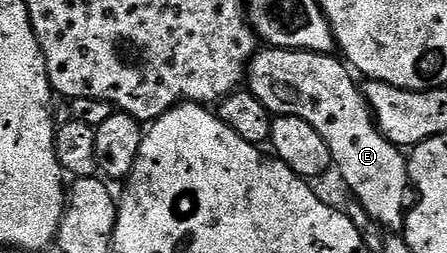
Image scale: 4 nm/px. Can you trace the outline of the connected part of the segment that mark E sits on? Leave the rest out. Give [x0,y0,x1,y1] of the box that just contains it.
[245,46,409,228]

